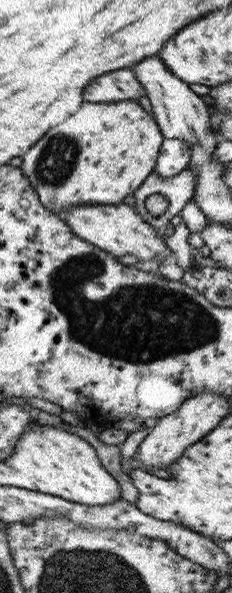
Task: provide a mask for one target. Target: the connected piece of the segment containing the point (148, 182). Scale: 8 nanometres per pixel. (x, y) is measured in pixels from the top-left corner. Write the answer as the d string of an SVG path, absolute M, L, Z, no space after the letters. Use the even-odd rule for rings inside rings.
M183 168L179 174L171 178L159 178L154 171L131 192L136 214L154 229L161 231L169 220L177 215L193 197L195 189L195 172ZM151 194L161 194L167 200L167 210L161 216L151 216L143 210L143 200Z

